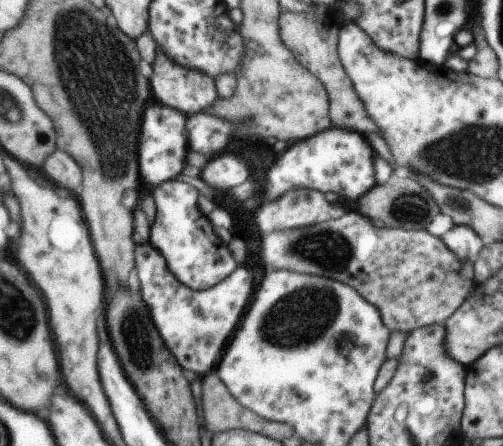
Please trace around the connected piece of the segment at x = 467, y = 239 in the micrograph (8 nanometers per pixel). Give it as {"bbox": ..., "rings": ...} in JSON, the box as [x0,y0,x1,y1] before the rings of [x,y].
{"bbox":[440,225,483,263],"rings":[[[453,225],[440,239],[460,260],[471,263],[477,259],[483,247],[482,238],[468,225]]]}

